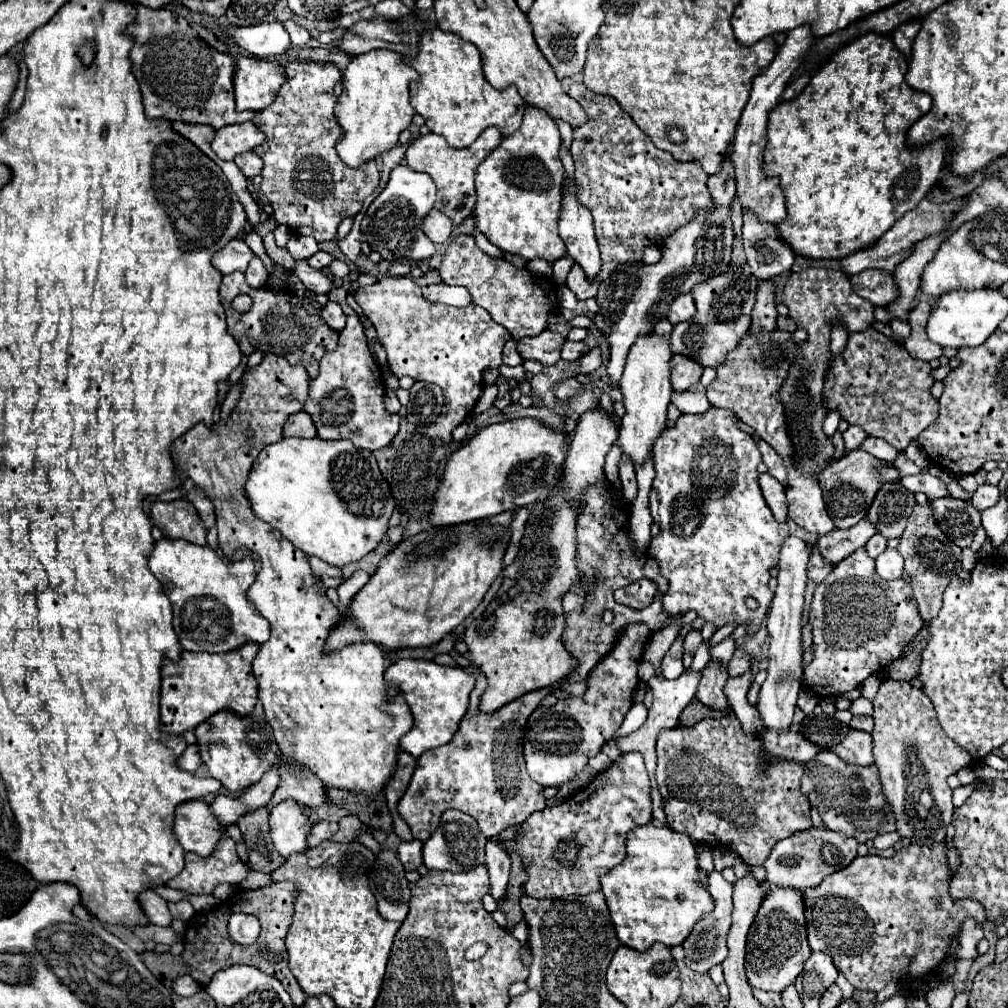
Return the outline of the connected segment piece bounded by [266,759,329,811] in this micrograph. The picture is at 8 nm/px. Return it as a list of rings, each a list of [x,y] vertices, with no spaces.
[[[289,759],[279,761],[279,787],[266,809],[270,811],[279,801],[289,797],[307,807],[329,805],[323,783],[309,769],[291,771],[291,765],[293,763]]]

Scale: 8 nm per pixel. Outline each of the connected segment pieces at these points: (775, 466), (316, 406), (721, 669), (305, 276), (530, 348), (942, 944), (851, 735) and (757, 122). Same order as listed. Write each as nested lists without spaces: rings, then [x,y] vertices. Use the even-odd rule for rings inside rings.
[[[757,437],[755,441],[757,441],[759,449],[761,449],[763,463],[769,467],[769,475],[773,475],[781,485],[785,485],[785,487],[787,487],[787,471],[785,471],[783,459],[779,457],[779,453],[777,453],[773,447],[769,447],[763,439],[759,439],[759,437]]]
[[[337,287],[329,295],[329,299],[337,301],[343,307],[343,311],[347,315],[347,325],[341,331],[337,349],[327,353],[321,359],[319,375],[317,375],[317,379],[313,379],[309,383],[309,397],[305,401],[305,413],[311,415],[321,439],[329,439],[329,441],[349,439],[349,441],[353,441],[353,445],[367,449],[367,451],[383,449],[397,435],[401,417],[395,413],[389,413],[383,405],[385,383],[383,383],[381,371],[369,351],[367,337],[363,333],[359,317],[345,301],[345,289]]]
[[[711,659],[701,671],[697,699],[711,709],[717,709],[717,711],[727,709],[729,703],[727,703],[727,697],[723,693],[723,685],[725,685],[727,677],[729,677],[727,665],[721,665],[719,661]]]
[[[297,261],[293,273],[303,281],[303,285],[305,285],[309,291],[313,291],[313,293],[317,293],[317,295],[329,295],[329,293],[333,291],[333,281],[327,279],[321,271],[311,269],[307,261]]]
[[[545,329],[541,335],[535,337],[525,337],[523,341],[519,341],[519,353],[523,359],[535,359],[541,361],[545,365],[553,365],[561,359],[561,343],[565,343],[565,337]]]
[[[939,843],[935,847],[925,847],[925,845],[907,845],[903,847],[901,851],[897,851],[893,857],[885,859],[885,857],[879,857],[879,855],[865,855],[865,857],[857,857],[849,867],[845,867],[843,871],[837,871],[833,875],[829,875],[819,887],[813,887],[813,889],[805,889],[805,915],[807,915],[807,935],[809,935],[809,945],[811,945],[811,951],[823,951],[823,953],[829,953],[833,957],[833,963],[835,967],[847,977],[847,981],[855,987],[855,989],[871,989],[871,991],[881,991],[891,979],[899,979],[903,987],[909,987],[911,981],[917,981],[917,979],[929,979],[933,977],[933,973],[937,975],[939,971],[939,965],[941,961],[945,959],[947,955],[947,949],[951,945],[951,941],[955,939],[957,931],[959,931],[959,925],[965,917],[975,917],[979,925],[985,923],[985,911],[979,903],[975,903],[973,899],[963,899],[963,901],[957,901],[957,899],[951,899],[949,895],[949,865],[947,865],[947,857],[945,857],[945,845]]]
[[[851,729],[841,743],[837,743],[833,747],[825,747],[825,749],[837,753],[849,765],[863,765],[865,767],[865,765],[873,763],[871,747],[873,747],[873,743],[871,743],[871,735],[869,733]]]
[[[797,27],[795,31],[789,33],[789,37],[787,37],[785,45],[779,49],[775,61],[755,77],[751,97],[749,97],[745,109],[743,109],[743,115],[741,115],[739,125],[737,125],[735,141],[733,141],[733,165],[735,165],[737,193],[739,193],[741,205],[745,209],[753,211],[761,221],[769,221],[773,225],[783,221],[787,213],[785,213],[785,199],[783,199],[783,191],[779,187],[779,179],[777,177],[771,179],[763,173],[763,149],[765,149],[765,143],[767,143],[765,141],[765,137],[767,137],[767,115],[779,103],[781,93],[787,87],[787,81],[799,69],[801,59],[805,57],[805,53],[813,45],[813,41],[815,39],[813,39],[813,35],[809,35],[809,27]]]

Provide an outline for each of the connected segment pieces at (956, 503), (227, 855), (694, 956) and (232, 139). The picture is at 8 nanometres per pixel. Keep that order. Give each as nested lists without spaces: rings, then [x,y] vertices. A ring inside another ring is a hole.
[[[941,497],[931,503],[941,531],[959,547],[971,547],[973,535],[981,525],[979,511],[969,503],[953,497]]]
[[[223,835],[219,845],[221,847],[209,857],[185,853],[185,869],[167,885],[185,891],[187,895],[209,895],[221,883],[241,883],[247,877],[247,867],[235,853],[235,841],[229,835]]]
[[[713,871],[709,873],[709,893],[715,899],[715,907],[709,915],[705,915],[703,919],[699,919],[693,927],[693,931],[689,933],[689,937],[683,943],[685,949],[685,963],[687,967],[691,967],[697,973],[707,973],[713,965],[723,963],[723,959],[727,957],[727,933],[731,927],[731,911],[733,911],[733,901],[731,901],[731,893],[733,893],[733,883],[725,881],[721,873]]]
[[[251,121],[239,125],[227,125],[215,133],[213,151],[223,161],[233,161],[235,155],[255,149],[265,141],[265,133],[261,133]]]

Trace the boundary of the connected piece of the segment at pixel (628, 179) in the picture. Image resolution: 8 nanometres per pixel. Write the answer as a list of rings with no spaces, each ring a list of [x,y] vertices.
[[[573,83],[569,89],[569,97],[573,97],[587,113],[589,121],[583,127],[573,131],[571,157],[575,161],[575,183],[579,189],[579,199],[589,207],[595,225],[595,239],[601,249],[603,259],[603,275],[611,273],[623,263],[637,261],[641,263],[641,255],[645,247],[659,245],[667,235],[683,227],[689,219],[693,219],[697,207],[709,209],[711,197],[707,193],[707,173],[695,161],[681,163],[675,161],[669,151],[661,151],[653,145],[653,141],[635,125],[629,113],[621,109],[621,105],[609,95],[597,95],[589,91],[583,83]]]

